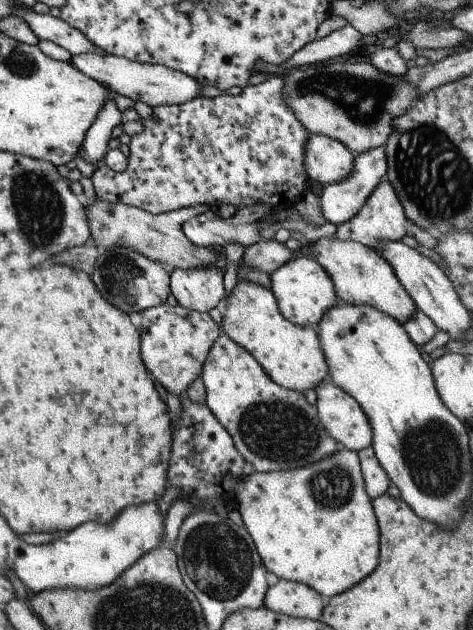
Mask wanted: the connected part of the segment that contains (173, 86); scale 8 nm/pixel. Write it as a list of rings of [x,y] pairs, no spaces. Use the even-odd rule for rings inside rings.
[[[98,48],[71,55],[68,60],[80,73],[103,84],[112,95],[123,95],[132,101],[141,101],[148,107],[181,104],[198,97],[199,83],[182,72],[167,68],[165,65],[138,63],[122,56],[104,54]]]

